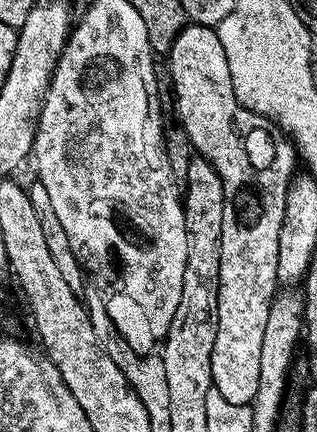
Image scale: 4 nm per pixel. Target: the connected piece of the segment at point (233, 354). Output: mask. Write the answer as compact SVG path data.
M201 23L185 25L177 39L173 41L167 63L172 70L172 80L176 86L176 114L180 117L180 124L186 129L188 139L192 143L193 152L199 158L210 161L224 182L224 212L222 213L222 245L220 246L220 280L218 281L218 333L214 337L213 353L210 357L210 369L212 370L212 386L230 405L249 406L258 393L258 368L262 361L262 337L266 333L266 317L270 317L272 300L278 295L278 229L284 224L284 210L286 209L286 193L288 185L297 174L298 156L291 139L279 129L273 129L274 125L268 119L263 119L258 113L246 109L238 101L238 97L232 88L230 81L230 65L226 61L226 53L222 49L222 41L218 41L215 30L204 27Z

